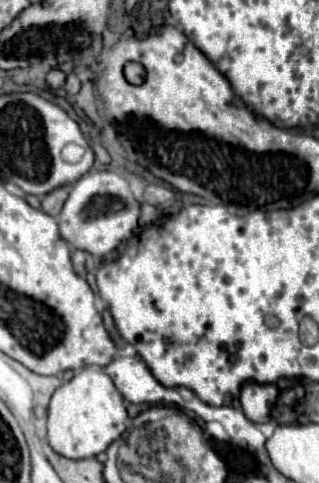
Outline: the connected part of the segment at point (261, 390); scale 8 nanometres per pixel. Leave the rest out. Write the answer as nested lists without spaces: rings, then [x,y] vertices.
[[[248,381],[240,389],[240,403],[244,415],[256,423],[268,423],[274,403],[278,397],[276,385],[262,385],[256,381]]]

